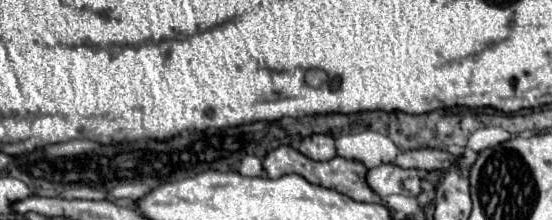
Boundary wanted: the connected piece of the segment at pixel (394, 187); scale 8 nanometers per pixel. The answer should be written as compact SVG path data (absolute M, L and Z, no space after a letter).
M381 164L367 172L367 184L381 198L391 194L417 196L421 192L421 178L417 170L403 170L395 164Z

